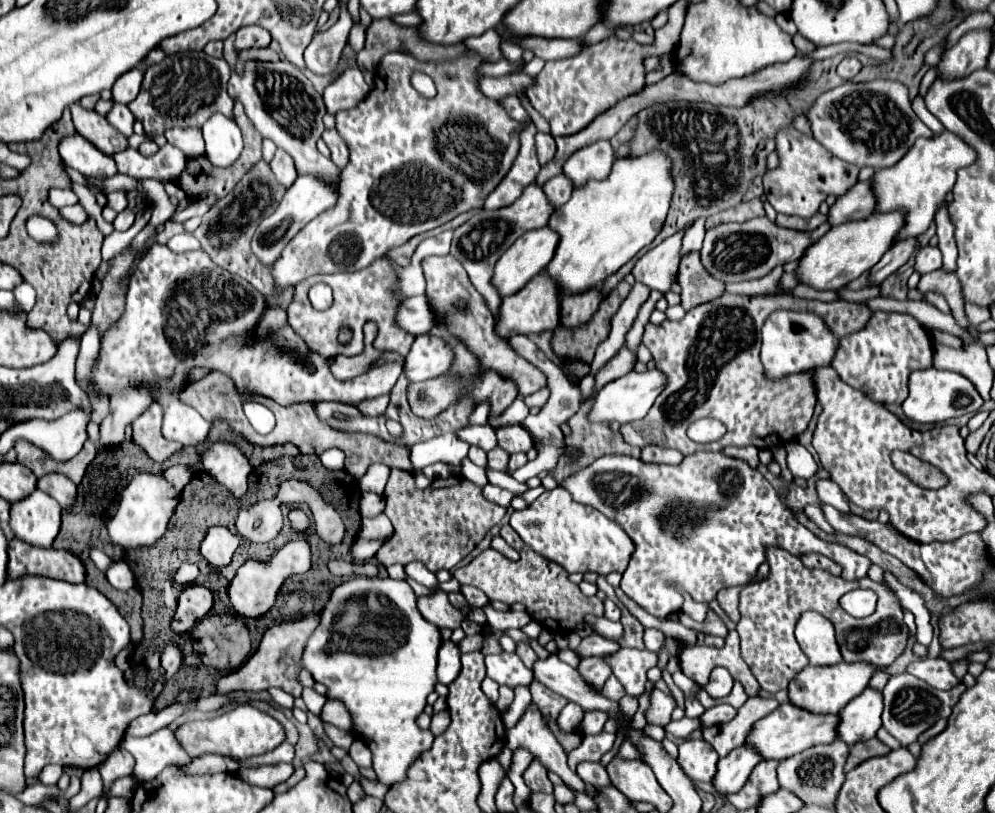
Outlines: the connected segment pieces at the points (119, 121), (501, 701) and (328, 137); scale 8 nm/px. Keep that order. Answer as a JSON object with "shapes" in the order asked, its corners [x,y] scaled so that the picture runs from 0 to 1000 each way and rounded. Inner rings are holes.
{"shapes":[[[[115,125],[113,135],[109,138],[107,145],[111,145],[111,153],[115,153],[115,157],[119,157],[125,167],[133,167],[133,155],[135,155],[137,145],[135,145],[135,140],[131,138],[131,133],[127,128]]],[[[503,846],[503,859],[501,859],[501,863],[496,866],[503,876],[507,876],[513,866],[515,866],[515,861],[517,861],[517,851],[513,849],[513,846]]],[[[334,157],[334,160],[328,160],[324,172],[328,175],[328,180],[332,182],[334,187],[334,199],[340,204],[340,207],[346,207],[350,202],[350,180],[348,175],[342,170],[340,160]]]]}

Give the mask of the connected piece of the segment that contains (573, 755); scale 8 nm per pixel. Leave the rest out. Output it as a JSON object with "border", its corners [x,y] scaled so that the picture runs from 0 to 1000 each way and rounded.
{"border":[[[603,900],[599,905],[587,905],[585,915],[579,923],[575,923],[570,930],[573,946],[578,948],[579,942],[583,937],[589,937],[589,935],[601,937],[611,923],[615,923],[617,910],[619,910],[619,905],[611,903],[611,900]]]}

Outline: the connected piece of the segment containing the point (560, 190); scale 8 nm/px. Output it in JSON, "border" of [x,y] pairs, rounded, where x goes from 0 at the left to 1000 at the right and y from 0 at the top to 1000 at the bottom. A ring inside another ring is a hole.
{"border":[[[561,214],[557,219],[553,219],[549,226],[547,226],[547,236],[551,241],[551,246],[557,251],[557,253],[565,253],[573,246],[573,239],[577,234],[577,226],[571,216],[567,214]]]}

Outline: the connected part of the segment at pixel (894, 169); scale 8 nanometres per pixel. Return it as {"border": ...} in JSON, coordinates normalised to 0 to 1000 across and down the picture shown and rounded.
{"border":[[[955,160],[941,165],[937,170],[923,170],[921,177],[913,185],[913,189],[898,204],[882,209],[876,219],[878,236],[880,236],[880,261],[884,258],[913,258],[913,276],[907,283],[905,293],[915,293],[933,283],[939,271],[943,256],[951,248],[951,239],[957,236],[961,226],[961,212],[965,207],[977,204],[983,189],[977,180],[973,180],[965,167]]]}

